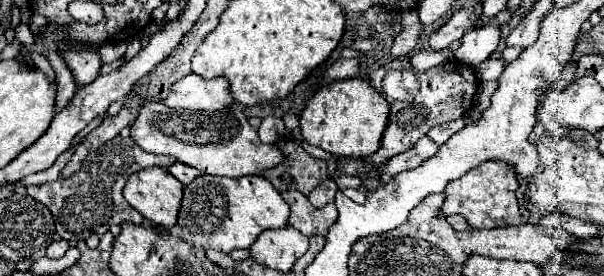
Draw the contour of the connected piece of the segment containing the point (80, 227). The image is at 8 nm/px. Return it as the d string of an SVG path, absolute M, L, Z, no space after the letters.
M115 136L109 144L97 148L97 152L91 152L85 158L85 164L81 166L81 172L71 176L69 180L57 180L41 186L27 186L27 194L35 200L43 202L51 214L55 216L57 234L65 240L87 240L99 226L111 226L111 224L143 224L143 216L135 212L127 200L123 198L121 190L127 182L127 178L143 168L149 166L161 166L169 168L175 160L171 156L157 156L141 150L131 136Z

